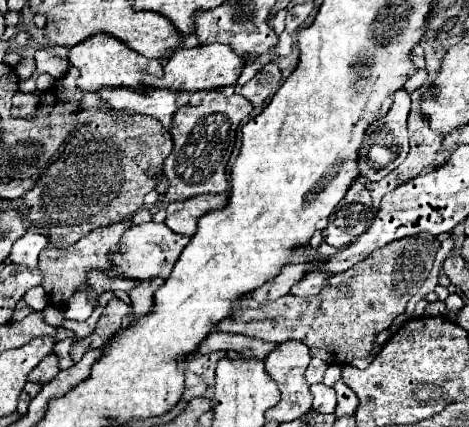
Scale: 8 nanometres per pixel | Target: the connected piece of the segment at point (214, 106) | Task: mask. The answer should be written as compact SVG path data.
M207 91L205 101L199 107L185 105L175 115L173 151L163 161L165 175L169 179L169 191L165 193L171 201L185 201L203 193L225 193L227 191L227 163L235 145L235 133L243 119L253 111L253 105L243 95L225 97L221 91Z

